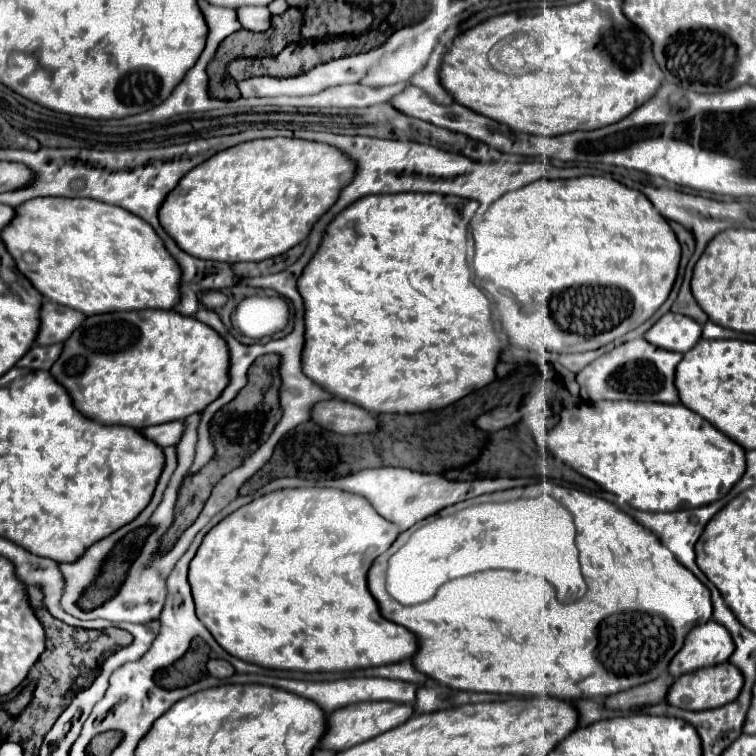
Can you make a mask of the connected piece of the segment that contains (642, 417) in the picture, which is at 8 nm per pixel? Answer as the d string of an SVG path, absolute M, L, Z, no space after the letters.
M582 404L564 410L560 422L544 438L536 436L536 442L604 490L646 512L716 502L746 472L746 450L684 404Z

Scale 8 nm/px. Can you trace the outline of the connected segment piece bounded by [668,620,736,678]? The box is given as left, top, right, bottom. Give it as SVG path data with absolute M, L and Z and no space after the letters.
M710 620L708 624L692 628L692 634L688 634L682 650L670 662L668 672L678 678L706 666L722 664L732 656L734 648L730 632L722 624Z

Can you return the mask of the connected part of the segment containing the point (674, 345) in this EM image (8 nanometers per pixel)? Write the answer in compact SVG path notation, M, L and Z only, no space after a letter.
M668 312L664 314L646 334L644 338L664 350L670 352L688 352L696 346L702 336L702 326L690 316Z

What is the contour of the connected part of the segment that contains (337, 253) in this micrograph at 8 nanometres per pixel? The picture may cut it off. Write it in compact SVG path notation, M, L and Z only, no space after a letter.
M378 194L378 196L366 196L356 200L356 204L350 204L344 212L340 212L326 228L324 240L302 272L298 280L298 290L306 304L304 324L306 324L306 344L304 344L304 372L314 382L332 392L338 398L344 398L352 404L362 406L368 412L374 414L418 414L428 410L440 410L446 408L460 398L472 394L474 390L480 390L488 386L496 378L496 364L500 362L502 354L502 342L494 332L492 324L492 312L490 312L490 300L486 294L476 288L466 262L466 240L468 240L468 224L472 216L476 214L478 204L472 200L456 198L456 196L442 196L442 194Z

